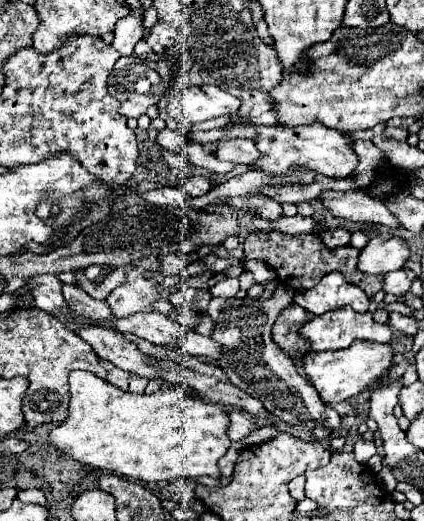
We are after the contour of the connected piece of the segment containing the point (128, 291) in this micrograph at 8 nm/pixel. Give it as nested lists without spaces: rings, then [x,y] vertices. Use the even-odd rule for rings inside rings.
[[[150,255],[134,263],[134,269],[128,273],[124,285],[116,287],[106,299],[114,317],[128,317],[138,311],[150,311],[150,303],[177,290],[176,281],[179,275],[164,277],[160,273],[158,257]],[[144,271],[154,273],[152,279],[144,279]]]

